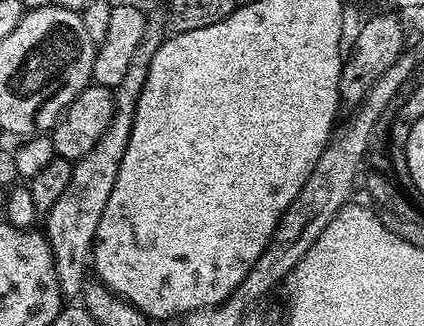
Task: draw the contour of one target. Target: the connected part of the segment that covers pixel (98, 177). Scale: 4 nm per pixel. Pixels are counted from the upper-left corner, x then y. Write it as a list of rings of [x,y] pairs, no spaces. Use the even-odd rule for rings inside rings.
[[[155,21],[149,22],[146,33],[142,37],[142,45],[138,45],[138,53],[134,53],[134,61],[130,69],[126,69],[126,77],[114,88],[116,104],[114,115],[106,133],[98,137],[98,145],[86,153],[86,157],[72,163],[70,185],[62,192],[62,197],[54,201],[54,205],[46,212],[48,219],[48,240],[46,246],[50,252],[52,268],[56,270],[60,294],[65,300],[81,294],[86,286],[86,273],[90,269],[92,245],[96,242],[98,221],[102,221],[102,209],[106,209],[106,201],[110,201],[110,189],[114,189],[114,181],[118,177],[118,165],[122,165],[122,153],[126,153],[126,145],[130,141],[130,129],[134,125],[136,102],[142,93],[142,85],[146,85],[148,66],[154,53],[160,47],[162,34]]]

